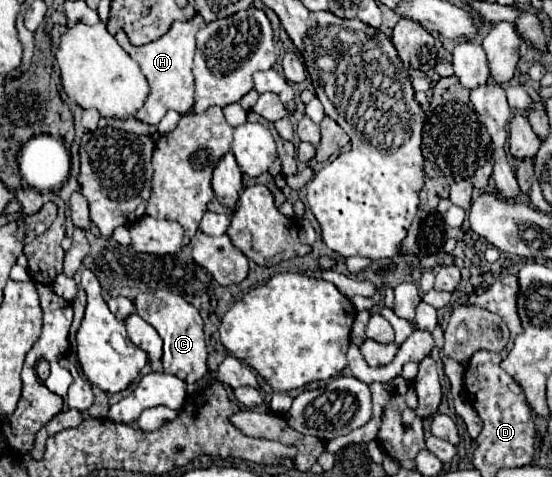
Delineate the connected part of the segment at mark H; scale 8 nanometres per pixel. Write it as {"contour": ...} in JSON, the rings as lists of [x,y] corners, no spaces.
{"contour":[[[194,16],[186,22],[174,22],[172,28],[158,40],[146,44],[146,46],[132,46],[124,32],[116,34],[118,44],[130,54],[132,60],[136,60],[142,68],[142,74],[150,82],[150,96],[142,110],[136,112],[136,118],[146,124],[158,124],[162,116],[168,110],[176,110],[178,114],[186,114],[194,106],[194,76],[192,76],[192,58],[196,48],[196,32],[204,28],[206,22],[202,16]]]}

